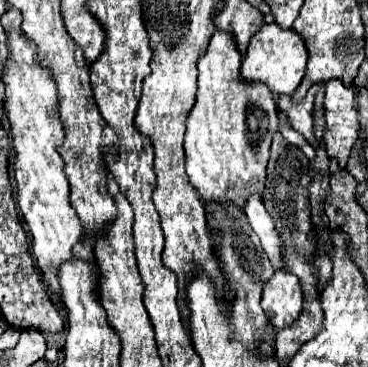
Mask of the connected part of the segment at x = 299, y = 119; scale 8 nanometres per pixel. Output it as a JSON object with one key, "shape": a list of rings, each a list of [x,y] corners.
{"shape":[[[320,85],[310,87],[308,95],[306,95],[300,103],[292,103],[288,95],[280,95],[280,97],[278,97],[278,109],[282,109],[282,111],[288,115],[292,127],[294,127],[296,131],[300,131],[300,133],[306,137],[306,141],[308,141],[310,145],[314,145],[314,147],[318,145],[318,141],[314,139],[312,109],[314,109],[314,95],[318,93],[318,89],[320,89]]]}

